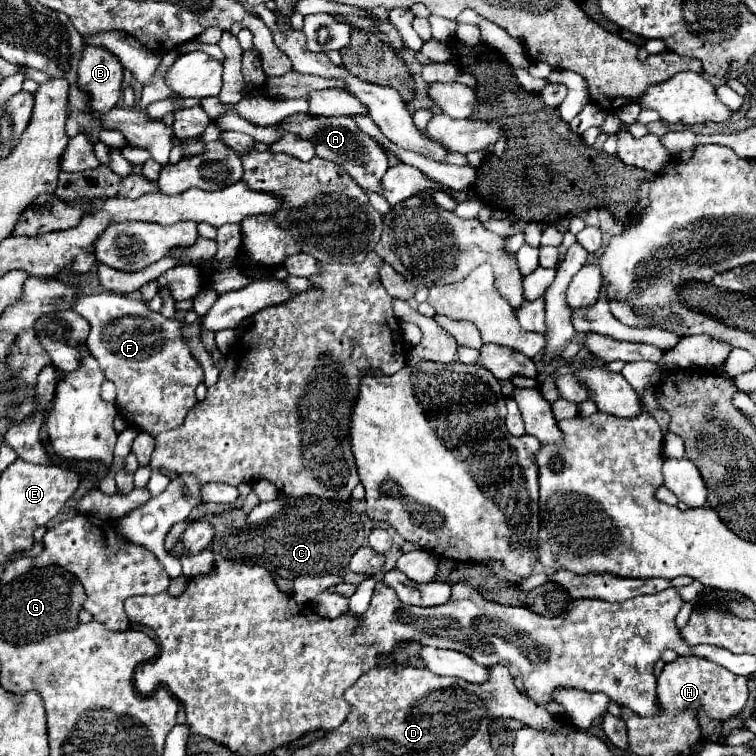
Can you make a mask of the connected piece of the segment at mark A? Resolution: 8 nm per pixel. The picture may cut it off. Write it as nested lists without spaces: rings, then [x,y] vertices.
[[[291,114],[287,116],[281,124],[279,124],[285,132],[291,132],[303,140],[311,140],[315,144],[315,156],[323,158],[323,160],[331,160],[339,166],[345,168],[345,172],[365,190],[373,190],[381,194],[381,178],[387,172],[387,158],[385,154],[379,150],[377,142],[363,134],[355,122],[347,116],[311,116],[311,114]]]

